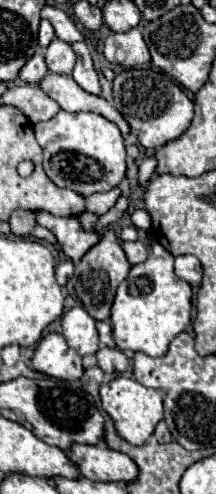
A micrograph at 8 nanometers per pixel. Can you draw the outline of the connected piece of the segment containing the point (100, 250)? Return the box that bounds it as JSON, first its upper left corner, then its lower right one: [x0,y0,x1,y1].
[65,230,129,320]

